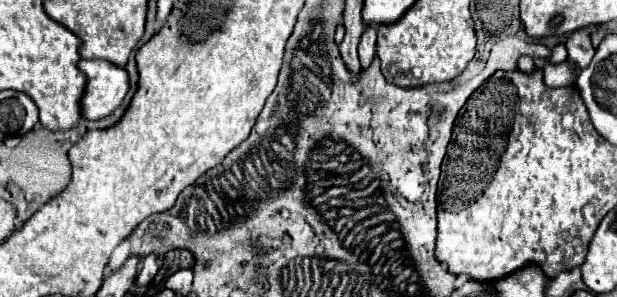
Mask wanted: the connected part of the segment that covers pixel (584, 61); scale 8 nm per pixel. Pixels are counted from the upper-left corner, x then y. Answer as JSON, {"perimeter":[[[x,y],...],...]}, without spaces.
{"perimeter":[[[583,28],[583,30],[577,30],[577,32],[569,34],[565,46],[567,46],[567,52],[569,52],[567,60],[575,62],[581,70],[591,62],[591,58],[593,58],[593,44],[591,44],[589,28]]]}

